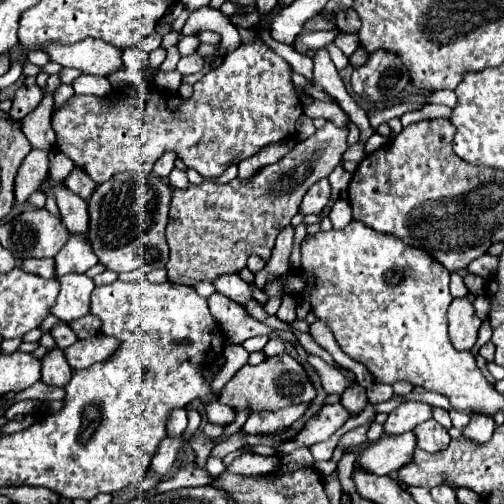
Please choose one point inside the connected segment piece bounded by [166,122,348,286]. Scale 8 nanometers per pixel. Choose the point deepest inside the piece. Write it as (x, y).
(212, 228)

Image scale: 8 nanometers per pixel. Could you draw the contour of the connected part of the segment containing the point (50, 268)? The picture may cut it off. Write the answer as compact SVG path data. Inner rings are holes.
M24 260L22 268L42 278L54 278L54 260Z

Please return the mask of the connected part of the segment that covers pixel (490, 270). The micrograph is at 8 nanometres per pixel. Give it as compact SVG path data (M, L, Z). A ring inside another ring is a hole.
M484 254L480 256L478 260L474 260L468 270L476 276L482 276L482 278L492 278L496 274L496 264L498 264L498 256L490 256L490 254Z

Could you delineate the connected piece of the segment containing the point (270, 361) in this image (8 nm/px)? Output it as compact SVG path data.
M278 354L272 358L266 358L262 364L252 366L244 364L232 380L228 380L220 392L220 402L228 404L232 410L250 410L250 412L278 412L288 406L296 404L308 404L316 396L314 386L310 384L304 368L290 356L290 354Z

